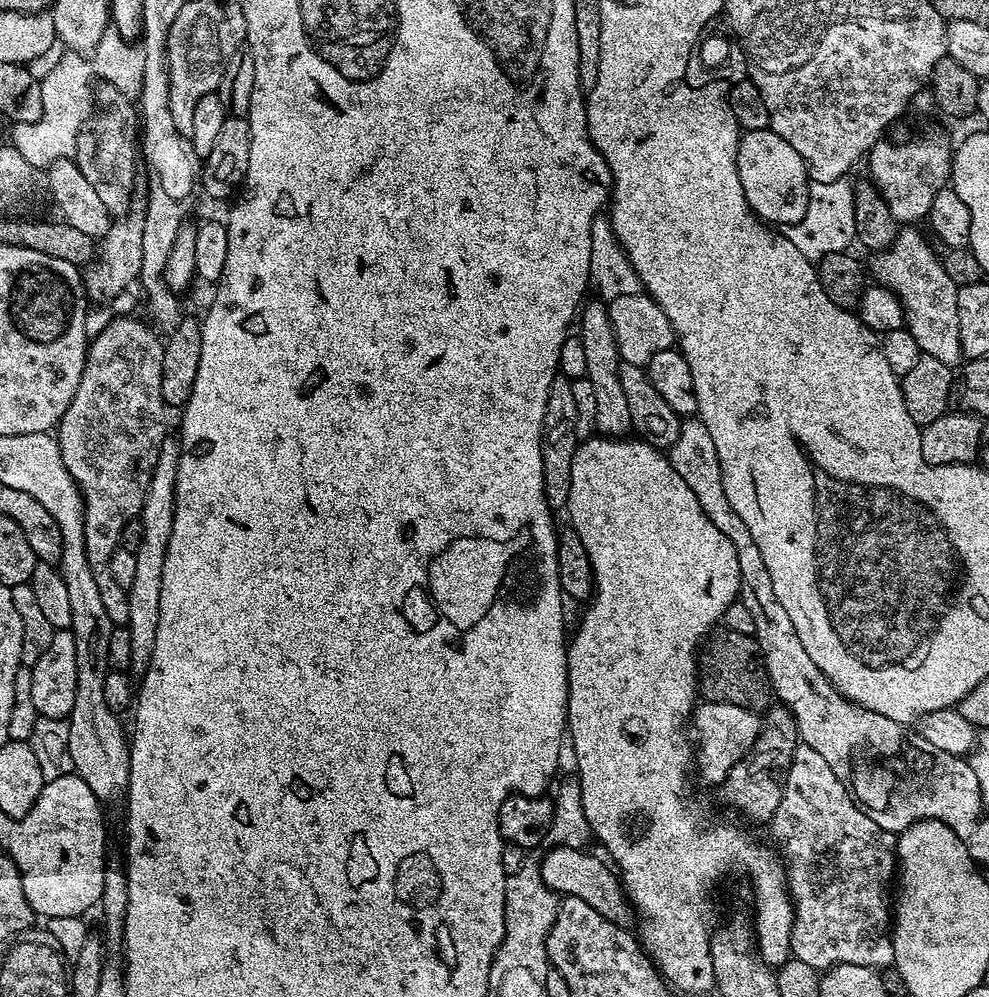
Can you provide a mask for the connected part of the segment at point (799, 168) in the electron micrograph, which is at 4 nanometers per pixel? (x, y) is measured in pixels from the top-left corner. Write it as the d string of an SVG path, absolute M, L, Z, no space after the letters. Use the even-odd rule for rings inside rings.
M771 127L741 135L738 170L746 202L761 220L772 226L787 226L796 224L806 214L810 183L806 166L798 150Z

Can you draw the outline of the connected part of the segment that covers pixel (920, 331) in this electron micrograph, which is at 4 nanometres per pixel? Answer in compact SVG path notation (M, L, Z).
M901 227L891 248L879 253L879 283L895 292L902 302L906 331L915 338L921 353L938 358L938 362L956 366L956 363L959 365L965 359L958 334L958 285L954 278L950 278L950 274L946 274L938 252L936 256L935 250L928 245L929 237L924 237L916 228L919 227Z

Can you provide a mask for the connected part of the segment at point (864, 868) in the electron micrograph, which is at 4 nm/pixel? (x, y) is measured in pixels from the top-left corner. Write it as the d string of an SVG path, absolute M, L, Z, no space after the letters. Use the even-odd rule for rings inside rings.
M803 742L797 743L796 745L796 753L790 762L790 770L784 783L782 802L778 802L778 810L772 815L770 827L772 827L773 838L780 843L778 852L782 857L783 863L786 865L788 890L794 905L794 915L792 918L792 956L795 959L806 962L807 965L817 970L827 970L836 964L857 964L858 966L866 966L867 968L875 968L877 970L889 967L894 958L892 930L890 927L893 923L894 916L890 911L888 887L891 884L893 887L894 873L898 868L898 857L896 855L893 833L882 830L882 826L878 826L878 822L874 822L868 817L867 812L853 800L851 792L848 791L848 785L843 784L838 778L838 774L834 774L834 770L830 770L830 766L822 759L822 754L818 754L818 750L810 750L810 746L806 746Z

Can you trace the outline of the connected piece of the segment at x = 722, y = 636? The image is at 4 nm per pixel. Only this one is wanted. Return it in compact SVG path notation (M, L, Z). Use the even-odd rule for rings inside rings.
M729 630L720 631L703 645L698 656L699 695L709 704L730 702L730 706L742 706L757 714L767 713L773 707L774 693L756 637Z

